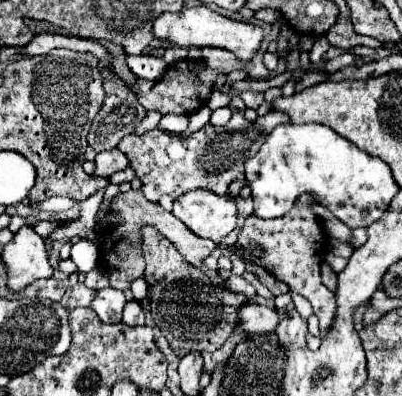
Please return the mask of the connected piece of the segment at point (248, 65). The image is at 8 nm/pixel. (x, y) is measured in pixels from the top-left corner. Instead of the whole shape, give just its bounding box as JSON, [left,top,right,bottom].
[134,48,270,116]

